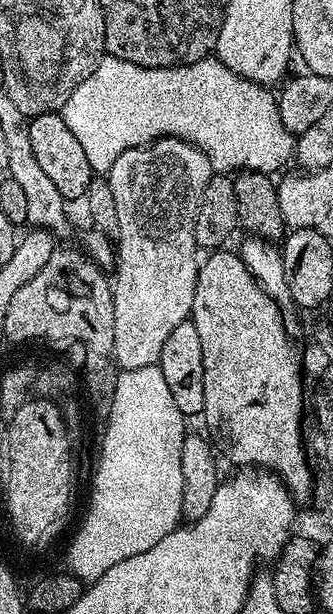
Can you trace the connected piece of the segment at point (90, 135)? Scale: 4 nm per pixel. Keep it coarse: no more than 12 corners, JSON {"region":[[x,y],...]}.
{"region":[[105,55],[63,116],[97,175],[161,137],[222,174],[294,160],[277,97],[213,55]]}

